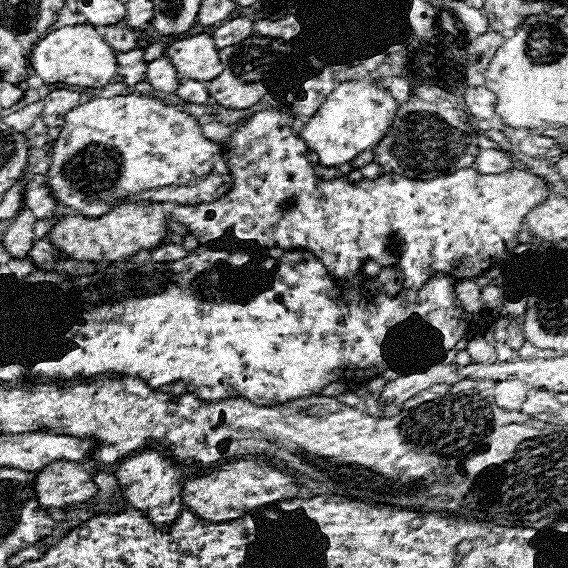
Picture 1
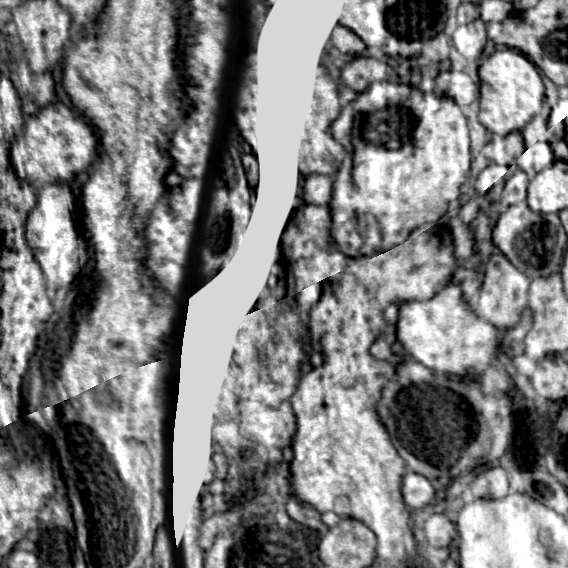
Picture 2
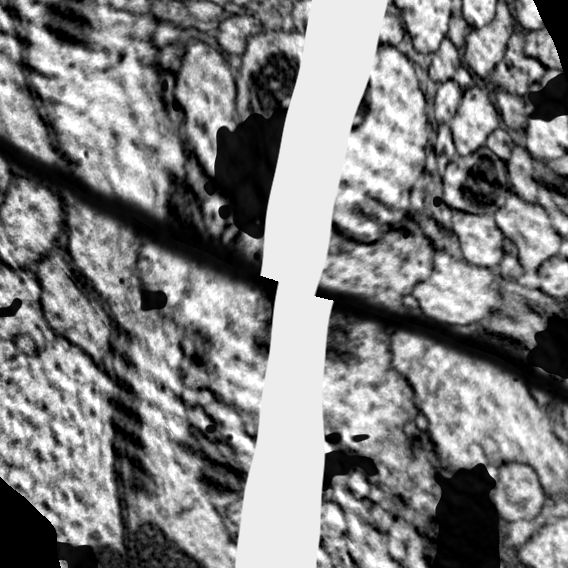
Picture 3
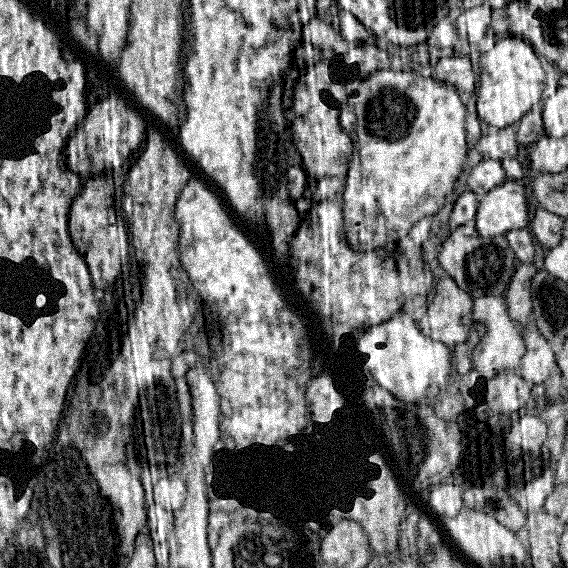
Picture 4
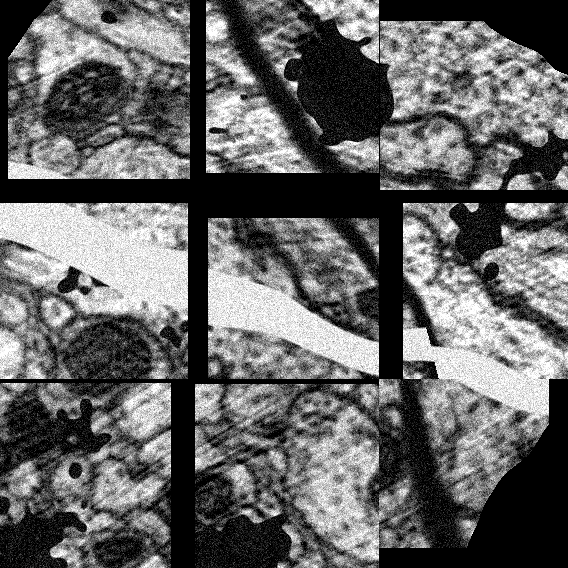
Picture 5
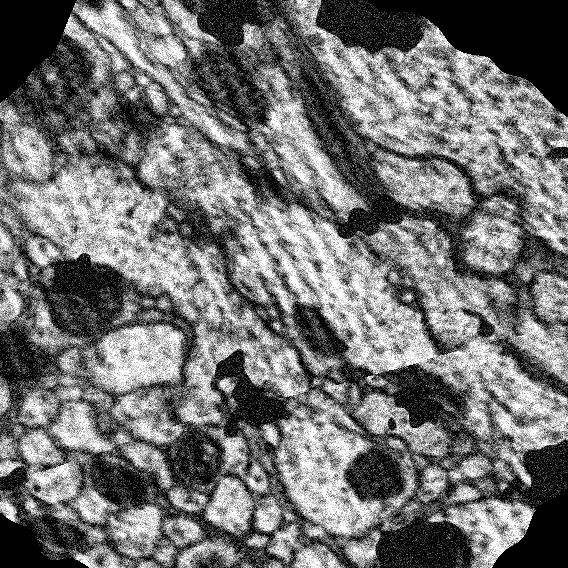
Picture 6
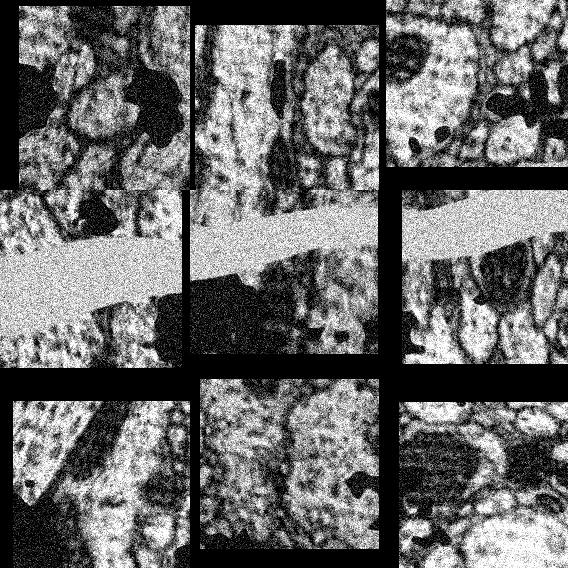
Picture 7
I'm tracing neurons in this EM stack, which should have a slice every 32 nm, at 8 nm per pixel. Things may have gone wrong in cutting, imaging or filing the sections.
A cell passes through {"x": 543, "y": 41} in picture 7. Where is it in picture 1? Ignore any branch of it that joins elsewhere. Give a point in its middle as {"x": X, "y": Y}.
{"x": 122, "y": 38}

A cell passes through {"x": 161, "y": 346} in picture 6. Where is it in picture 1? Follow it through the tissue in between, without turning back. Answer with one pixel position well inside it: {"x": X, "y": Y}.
{"x": 357, "y": 113}

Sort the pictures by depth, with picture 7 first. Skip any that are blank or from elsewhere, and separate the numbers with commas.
7, 3, 2, 5, 4, 6, 1

